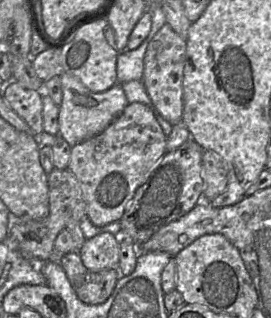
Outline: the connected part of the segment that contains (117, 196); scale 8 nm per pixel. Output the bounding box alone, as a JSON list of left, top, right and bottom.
[68,102,167,227]

